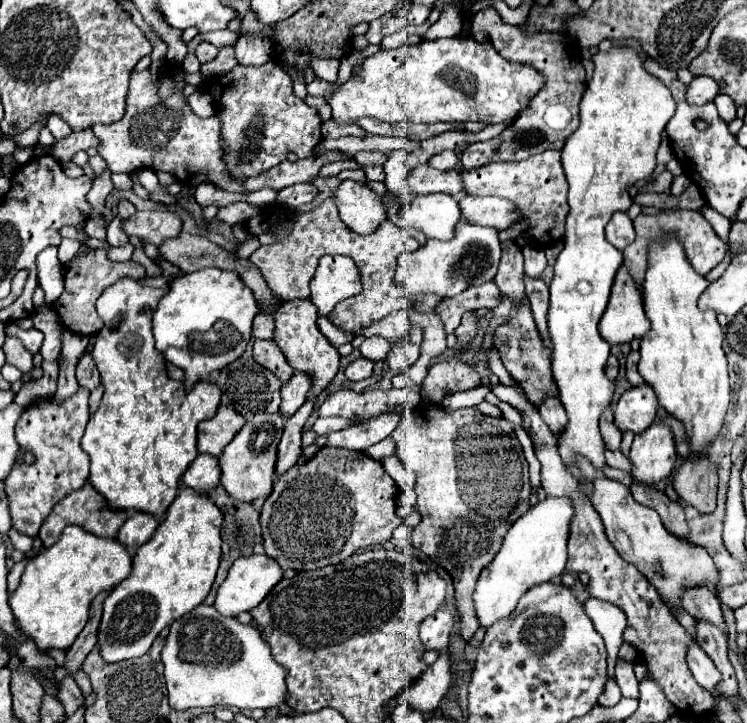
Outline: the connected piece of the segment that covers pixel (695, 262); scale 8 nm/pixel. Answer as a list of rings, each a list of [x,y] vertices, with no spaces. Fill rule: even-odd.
[[[674,210],[674,212],[662,212],[662,214],[656,214],[656,216],[646,216],[646,214],[640,214],[636,220],[634,220],[634,228],[636,228],[636,240],[634,244],[630,244],[626,250],[624,250],[624,262],[630,266],[630,272],[632,272],[632,278],[636,280],[638,288],[642,286],[642,278],[644,278],[644,266],[646,266],[646,246],[648,246],[648,240],[652,236],[660,236],[660,230],[668,230],[668,232],[674,232],[676,236],[680,236],[684,248],[686,248],[686,256],[690,260],[690,264],[696,268],[696,272],[700,274],[708,274],[726,254],[726,246],[724,242],[716,236],[716,232],[712,230],[712,226],[706,222],[706,218],[700,214],[700,212],[694,212],[694,210]]]

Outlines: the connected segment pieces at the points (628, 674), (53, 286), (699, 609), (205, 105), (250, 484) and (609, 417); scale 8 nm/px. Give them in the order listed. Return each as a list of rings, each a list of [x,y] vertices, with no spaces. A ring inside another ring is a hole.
[[[622,658],[616,660],[616,672],[614,678],[622,690],[622,696],[626,698],[638,698],[638,680],[632,670],[632,662],[626,662]]]
[[[48,246],[36,260],[38,264],[38,284],[46,292],[46,302],[50,304],[56,300],[62,292],[62,276],[64,276],[64,266],[58,260],[58,246]]]
[[[698,588],[696,590],[696,600],[694,602],[688,600],[688,610],[686,612],[690,612],[690,616],[694,616],[696,620],[704,620],[708,624],[718,626],[724,632],[724,636],[728,636],[720,602],[718,602],[718,598],[712,590]]]
[[[198,90],[196,94],[192,94],[192,96],[184,98],[184,100],[192,108],[192,112],[196,112],[196,116],[200,116],[200,118],[208,118],[208,116],[216,114],[212,98],[206,92],[202,92],[202,90]]]
[[[258,412],[250,424],[244,424],[242,430],[234,436],[234,440],[224,448],[222,460],[222,486],[226,492],[238,500],[256,500],[260,496],[268,496],[272,492],[274,480],[274,462],[276,448],[284,430],[282,414],[264,414]]]
[[[610,408],[600,418],[600,434],[604,436],[604,442],[608,444],[608,450],[620,452],[620,438],[622,438],[622,434],[620,434],[618,426],[614,424],[614,414],[612,414]]]

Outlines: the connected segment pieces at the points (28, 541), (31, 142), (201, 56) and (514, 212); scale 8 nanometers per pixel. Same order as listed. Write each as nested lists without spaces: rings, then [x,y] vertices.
[[[14,528],[8,532],[8,536],[10,536],[10,542],[12,542],[12,546],[14,546],[16,550],[30,552],[30,548],[32,548],[32,538],[30,538],[30,536],[20,534],[20,532],[18,532],[18,530],[14,530]]]
[[[40,116],[28,130],[16,134],[16,136],[10,136],[14,142],[16,142],[16,148],[32,148],[38,144],[38,134],[40,130],[46,126],[46,120],[48,116]]]
[[[202,42],[202,44],[196,48],[196,58],[198,58],[200,62],[212,60],[216,54],[218,54],[218,48],[216,48],[214,44],[210,44],[210,42]]]
[[[464,196],[460,198],[462,218],[472,220],[474,224],[492,226],[496,230],[506,230],[514,222],[522,220],[520,210],[508,198],[498,196]]]

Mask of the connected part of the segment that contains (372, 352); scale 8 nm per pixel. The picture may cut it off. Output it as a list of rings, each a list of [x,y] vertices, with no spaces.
[[[374,336],[374,338],[366,338],[366,342],[360,346],[360,352],[364,358],[368,360],[384,360],[386,354],[390,352],[390,342],[382,336]]]

